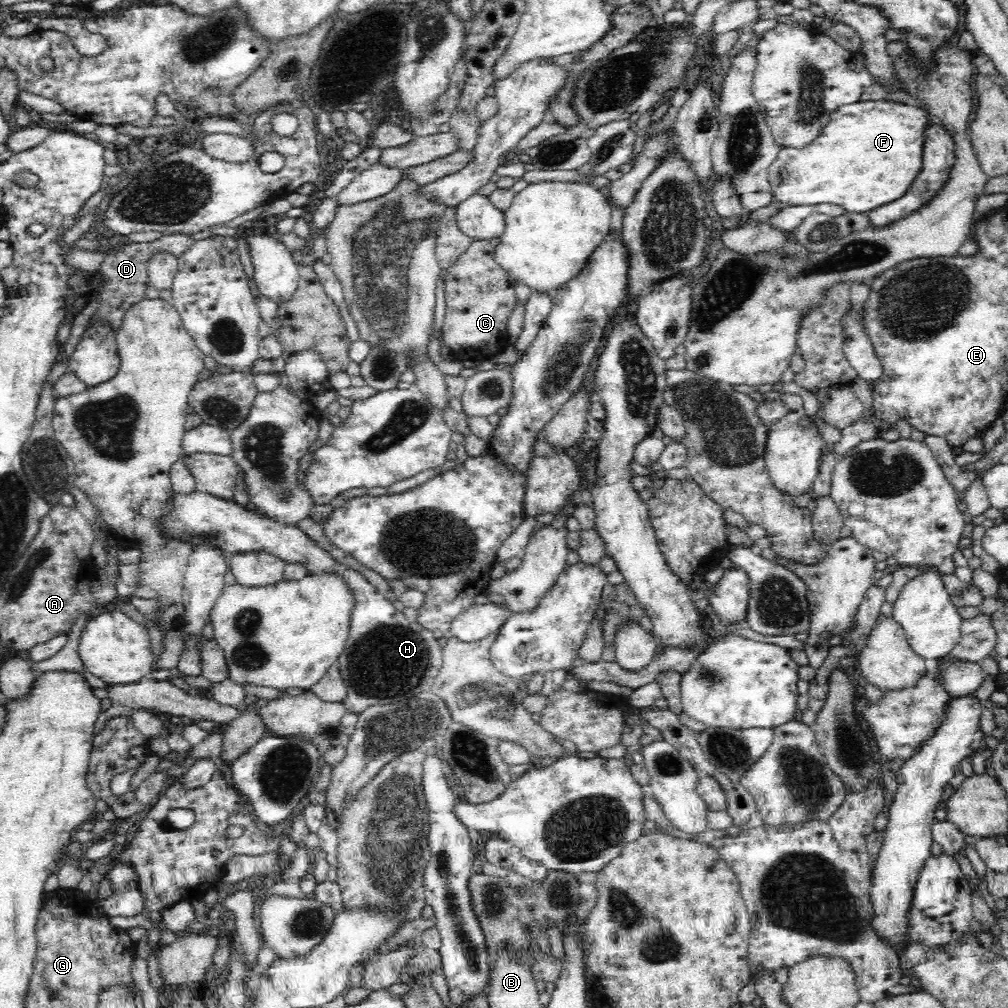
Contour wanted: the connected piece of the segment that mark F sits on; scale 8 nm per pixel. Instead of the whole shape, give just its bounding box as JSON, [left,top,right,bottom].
[769,100,928,214]

